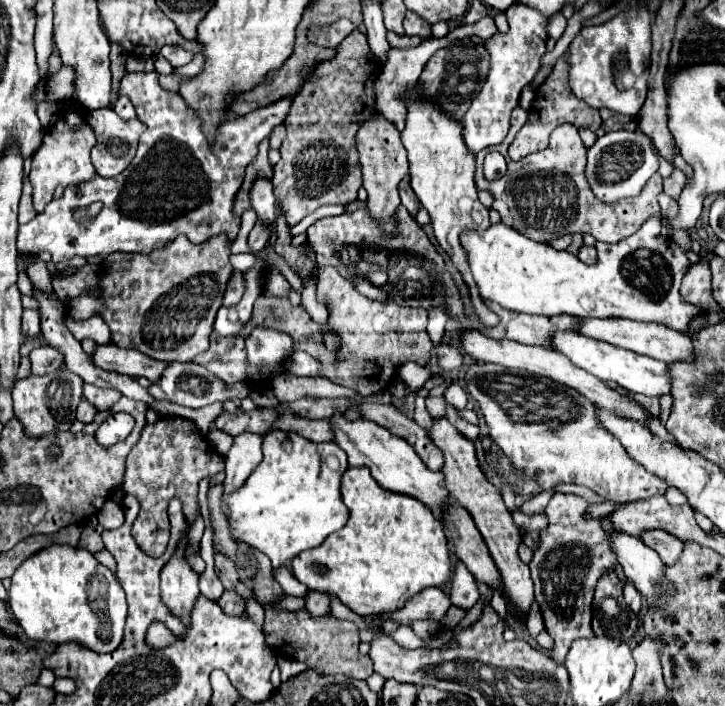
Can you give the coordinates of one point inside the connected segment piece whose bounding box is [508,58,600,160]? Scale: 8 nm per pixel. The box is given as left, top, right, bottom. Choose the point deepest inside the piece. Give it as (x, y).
(555, 104)

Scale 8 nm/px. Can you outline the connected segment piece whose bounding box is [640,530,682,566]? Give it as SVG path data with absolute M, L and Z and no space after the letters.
M644 530L640 540L650 546L652 550L658 552L658 556L662 558L664 564L670 566L670 562L678 560L678 554L682 554L682 540L674 538L672 534L664 532L664 530Z

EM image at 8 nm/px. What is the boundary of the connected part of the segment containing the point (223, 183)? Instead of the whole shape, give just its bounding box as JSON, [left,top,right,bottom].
[18,72,292,262]

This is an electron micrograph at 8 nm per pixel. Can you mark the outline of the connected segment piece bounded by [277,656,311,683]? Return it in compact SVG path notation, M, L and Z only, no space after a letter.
M282 656L277 657L277 665L281 670L281 682L288 681L291 677L298 675L299 673L310 670L311 668L303 662L292 660L291 658L284 658Z

